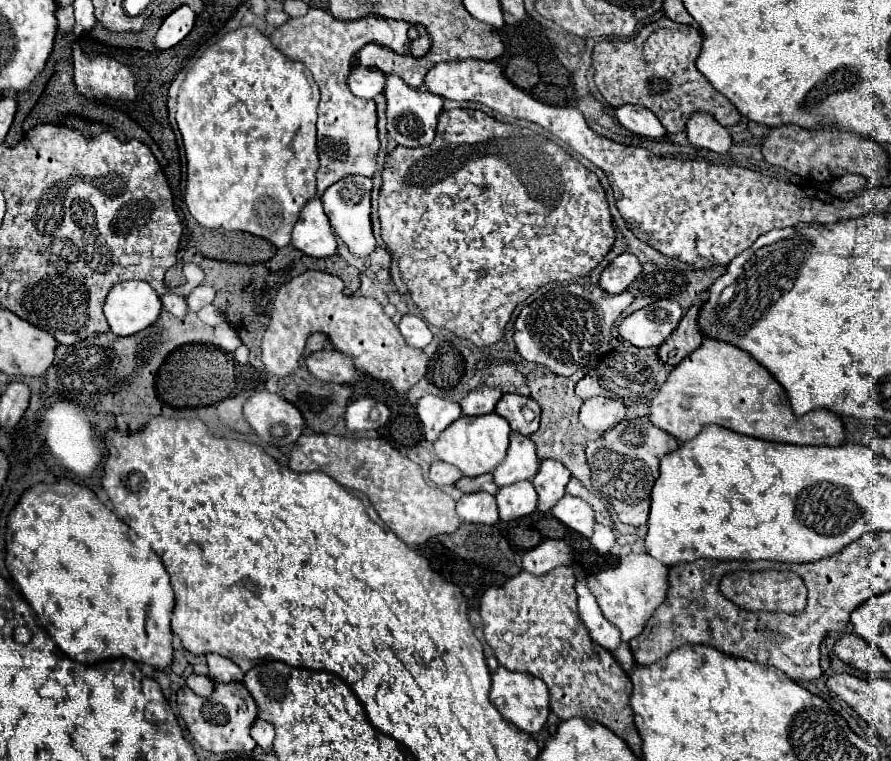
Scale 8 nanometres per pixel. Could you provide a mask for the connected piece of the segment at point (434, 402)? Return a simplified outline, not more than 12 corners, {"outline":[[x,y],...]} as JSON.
{"outline":[[426,394],[416,404],[424,436],[434,442],[462,416],[460,404]]}

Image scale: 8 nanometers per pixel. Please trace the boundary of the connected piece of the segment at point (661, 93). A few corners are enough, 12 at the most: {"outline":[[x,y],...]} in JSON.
{"outline":[[660,18],[596,42],[594,84],[612,108],[652,110],[668,134],[698,110],[740,112],[698,72],[702,36]]}

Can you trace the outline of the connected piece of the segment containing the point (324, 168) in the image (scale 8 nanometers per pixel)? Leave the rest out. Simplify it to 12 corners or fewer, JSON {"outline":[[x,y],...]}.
{"outline":[[310,8],[268,38],[320,88],[318,194],[376,170],[376,106],[348,92],[374,42],[424,56],[398,20]]}

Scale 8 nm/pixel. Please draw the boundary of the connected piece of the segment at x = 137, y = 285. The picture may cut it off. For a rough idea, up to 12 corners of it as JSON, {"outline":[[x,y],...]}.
{"outline":[[138,280],[112,286],[110,332],[130,336],[156,322],[162,304]]}

